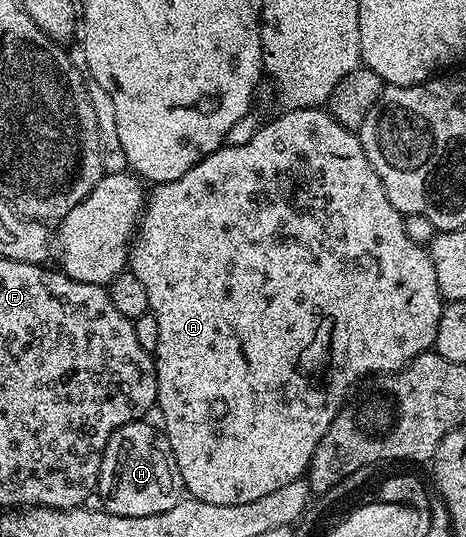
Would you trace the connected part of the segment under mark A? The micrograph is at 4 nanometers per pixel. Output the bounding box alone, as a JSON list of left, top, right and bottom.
[128,107,444,505]

